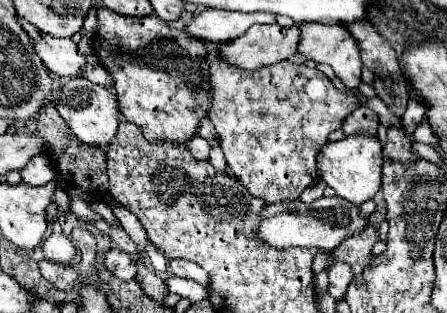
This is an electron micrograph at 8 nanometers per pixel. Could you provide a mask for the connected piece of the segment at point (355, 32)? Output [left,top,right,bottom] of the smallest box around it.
[347,22,409,110]

